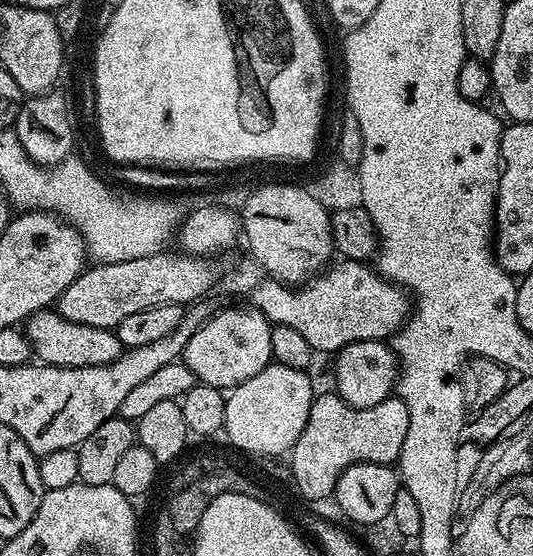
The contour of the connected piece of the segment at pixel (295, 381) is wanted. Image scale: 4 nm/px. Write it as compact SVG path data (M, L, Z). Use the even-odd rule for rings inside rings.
M273 362L258 374L254 374L254 378L231 389L226 396L226 422L223 431L223 435L228 436L229 442L227 441L227 443L233 449L243 453L265 458L280 458L283 452L284 455L291 453L292 447L298 442L298 438L306 426L306 418L310 418L314 391L312 392L312 380L308 375L307 371L299 372L290 366L282 366Z

